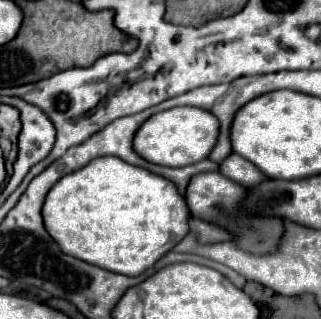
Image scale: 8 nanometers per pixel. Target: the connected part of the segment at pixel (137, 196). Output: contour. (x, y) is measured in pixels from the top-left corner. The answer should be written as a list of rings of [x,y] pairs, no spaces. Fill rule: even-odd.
[[[105,157],[93,159],[89,167],[81,167],[81,171],[69,173],[65,175],[65,179],[59,179],[45,197],[41,215],[47,233],[61,247],[61,251],[91,265],[105,267],[107,271],[133,277],[151,267],[189,233],[187,219],[191,213],[185,199],[179,195],[177,187],[169,183],[169,179],[161,179],[159,175],[129,165],[123,159]]]

